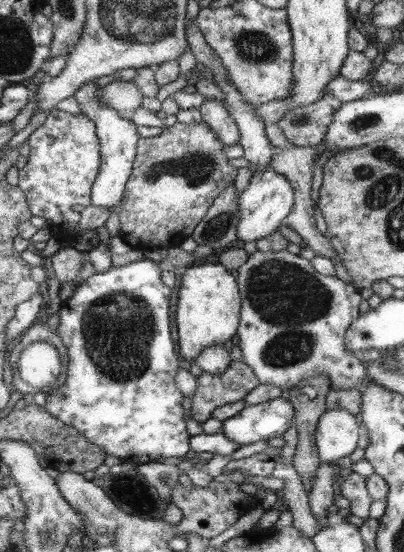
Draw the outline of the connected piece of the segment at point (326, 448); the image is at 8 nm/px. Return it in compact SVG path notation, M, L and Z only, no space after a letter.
M342 407L326 409L315 432L320 461L345 461L356 451L359 435L357 416Z

